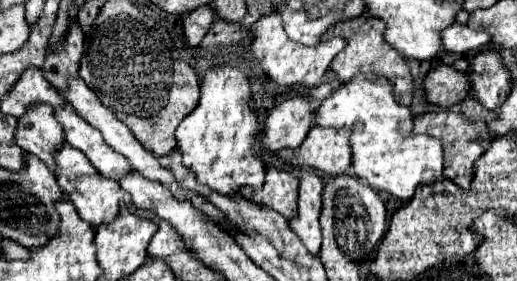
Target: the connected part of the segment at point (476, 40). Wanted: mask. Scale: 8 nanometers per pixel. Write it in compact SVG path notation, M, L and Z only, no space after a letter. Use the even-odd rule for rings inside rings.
M452 24L440 36L442 36L444 50L454 52L454 54L464 54L468 50L476 50L476 48L490 42L490 36L486 32L472 30L472 28L462 26L462 24Z

